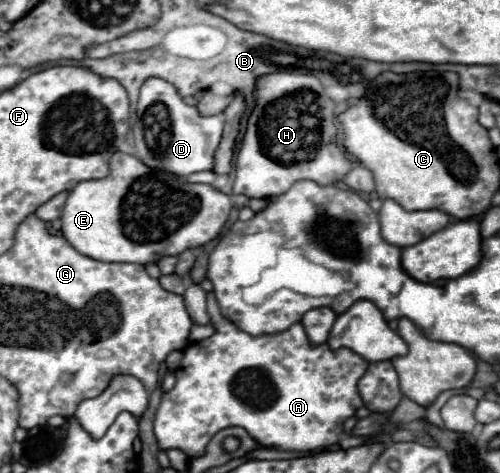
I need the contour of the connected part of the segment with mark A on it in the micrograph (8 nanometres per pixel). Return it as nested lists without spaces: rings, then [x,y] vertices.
[[[207,293],[207,313],[215,333],[199,343],[185,347],[183,363],[175,371],[175,387],[163,395],[155,415],[155,437],[161,449],[181,449],[187,457],[199,457],[205,453],[209,439],[225,427],[245,427],[263,447],[279,447],[287,451],[317,453],[339,441],[343,421],[349,419],[361,405],[357,393],[357,381],[367,371],[369,363],[351,349],[331,351],[327,343],[313,345],[301,323],[291,325],[287,331],[253,337],[239,331],[231,321],[223,319],[215,301],[215,295]]]

